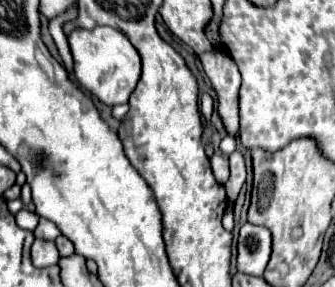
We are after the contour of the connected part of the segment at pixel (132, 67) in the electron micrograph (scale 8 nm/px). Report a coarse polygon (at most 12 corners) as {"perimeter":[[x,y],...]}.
{"perimeter":[[113,27],[71,31],[75,77],[107,105],[141,77],[137,49]]}

